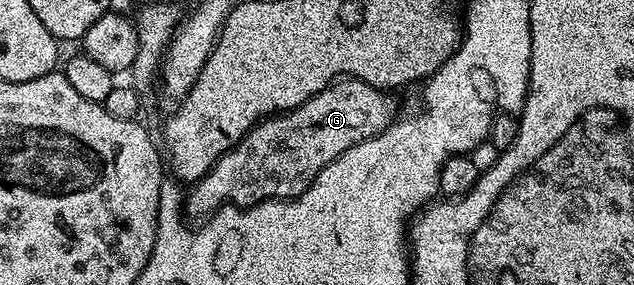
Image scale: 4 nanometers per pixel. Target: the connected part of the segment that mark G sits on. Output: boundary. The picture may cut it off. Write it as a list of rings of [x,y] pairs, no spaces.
[[[340,77],[293,110],[262,119],[193,184],[188,195],[186,192],[186,214],[210,217],[228,205],[245,208],[264,199],[296,199],[309,189],[325,165],[336,162],[350,147],[362,145],[395,122],[397,112],[391,95],[360,79]]]

